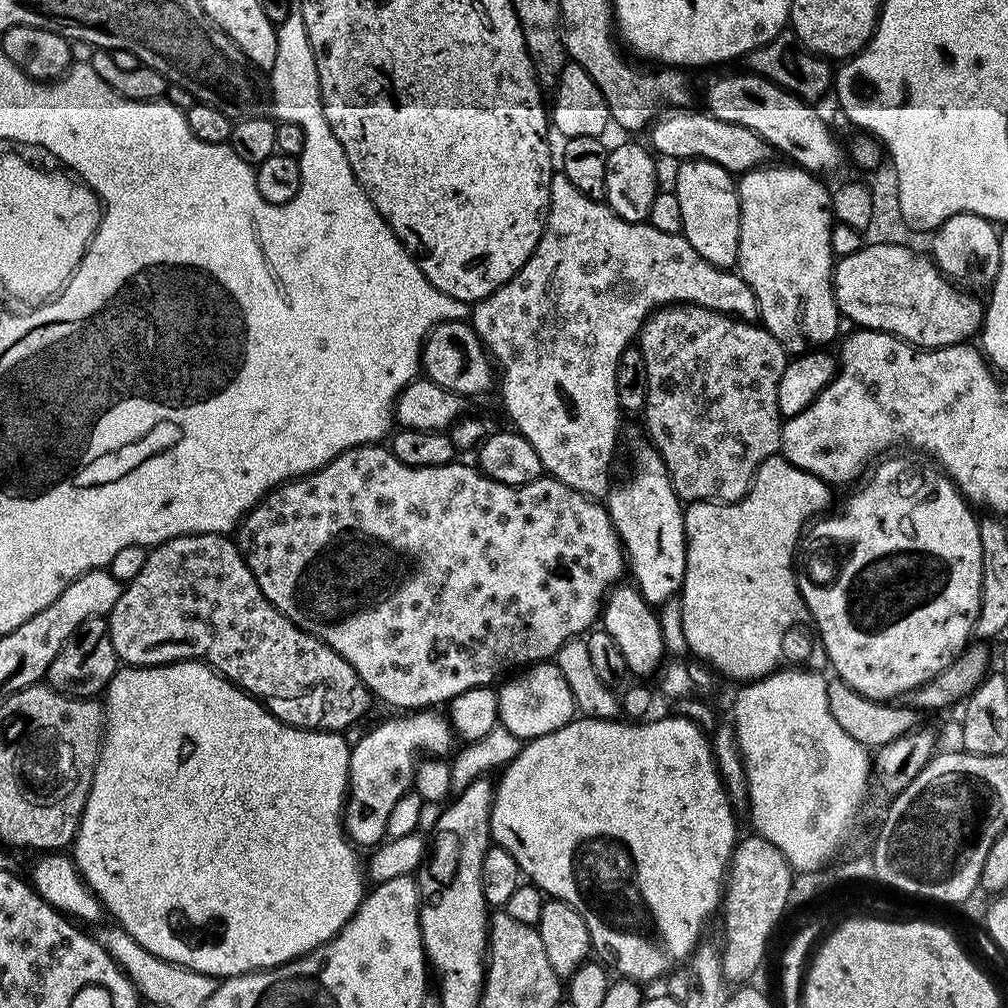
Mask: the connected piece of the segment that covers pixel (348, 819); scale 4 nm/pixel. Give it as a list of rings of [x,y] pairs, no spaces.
[[[420,710],[415,714],[400,714],[397,720],[384,720],[367,729],[357,745],[351,745],[348,753],[348,795],[344,802],[344,834],[353,845],[371,849],[379,845],[386,836],[386,818],[390,810],[413,787],[416,765],[422,754],[428,758],[448,758],[458,744],[458,736],[451,723],[436,710]]]

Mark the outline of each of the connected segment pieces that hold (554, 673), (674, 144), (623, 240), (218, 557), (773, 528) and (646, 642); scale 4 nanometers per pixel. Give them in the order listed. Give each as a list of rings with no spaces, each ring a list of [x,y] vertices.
[[[541,662],[528,666],[508,679],[498,688],[499,723],[521,742],[550,734],[566,726],[577,715],[574,694],[570,694],[570,686],[566,686],[566,678],[562,678],[562,670],[558,670],[556,663]]]
[[[689,107],[669,111],[651,125],[650,148],[653,153],[661,157],[669,156],[675,162],[709,160],[733,174],[763,168],[771,161],[768,159],[774,156],[774,149],[762,137],[754,134],[754,130],[746,130],[746,126],[738,126],[734,122],[722,122],[707,110],[692,111]]]
[[[563,174],[553,175],[550,182],[550,198],[548,199],[548,214],[544,222],[544,233],[540,236],[538,246],[532,251],[531,258],[517,270],[514,278],[510,278],[510,282],[506,282],[498,290],[494,290],[494,294],[490,294],[486,299],[475,301],[470,308],[472,328],[484,343],[489,357],[498,369],[500,400],[504,403],[505,414],[512,419],[511,427],[524,436],[526,442],[530,442],[530,446],[534,446],[545,473],[551,479],[560,480],[566,486],[578,490],[589,498],[607,497],[610,491],[608,475],[612,472],[612,455],[616,452],[616,427],[619,426],[620,419],[622,419],[620,403],[616,397],[618,362],[624,351],[633,347],[634,341],[639,337],[641,326],[656,309],[677,304],[696,304],[700,308],[731,314],[745,322],[756,322],[760,319],[758,298],[754,298],[754,290],[750,290],[747,282],[740,277],[739,271],[719,268],[706,262],[706,258],[702,258],[702,254],[698,254],[698,250],[694,250],[694,246],[690,246],[690,242],[683,234],[679,236],[662,234],[662,230],[654,230],[654,226],[650,223],[631,224],[626,222],[618,214],[614,214],[607,203],[591,200],[586,198],[586,194],[574,190],[570,178],[566,178]]]
[[[207,532],[206,534],[190,534],[189,536],[179,536],[170,538],[166,542],[155,545],[149,551],[146,558],[146,566],[142,566],[142,571],[135,576],[129,584],[124,585],[122,594],[118,602],[114,602],[114,610],[106,617],[108,629],[110,630],[110,642],[114,642],[114,654],[121,665],[133,668],[153,668],[159,664],[176,664],[179,660],[199,660],[216,669],[221,676],[232,681],[238,688],[243,688],[245,692],[256,697],[272,715],[278,717],[284,724],[291,724],[294,728],[307,728],[309,730],[319,730],[321,732],[339,733],[341,730],[359,724],[364,720],[363,716],[371,710],[374,705],[372,691],[358,678],[354,666],[346,662],[330,646],[324,643],[319,636],[311,636],[309,632],[303,632],[290,618],[283,616],[277,608],[262,594],[250,566],[246,566],[244,553],[239,543],[232,541],[233,537],[228,534],[218,532]]]
[[[777,454],[757,466],[747,496],[733,504],[698,500],[684,508],[684,541],[688,549],[684,586],[678,596],[680,632],[697,661],[713,669],[716,667],[722,675],[739,682],[761,680],[785,666],[803,666],[808,670],[829,667],[816,623],[796,585],[794,561],[798,556],[800,537],[810,521],[829,511],[832,492],[823,480]]]
[[[621,582],[608,593],[602,605],[602,631],[610,634],[610,638],[614,638],[614,643],[618,645],[618,650],[622,650],[622,658],[626,658],[626,666],[629,673],[636,678],[644,678],[640,676],[655,677],[661,671],[662,665],[665,663],[664,656],[664,628],[660,625],[660,620],[656,617],[657,609],[648,605],[640,597],[640,592],[635,586],[628,582]]]

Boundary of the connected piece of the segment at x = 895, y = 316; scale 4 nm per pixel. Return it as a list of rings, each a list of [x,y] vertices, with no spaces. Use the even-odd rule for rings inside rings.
[[[865,243],[849,256],[841,256],[835,261],[832,273],[832,289],[836,304],[845,321],[853,320],[853,325],[873,332],[888,332],[911,344],[913,348],[945,348],[951,344],[971,341],[980,331],[984,322],[985,305],[975,300],[975,295],[961,290],[953,284],[936,266],[935,260],[927,255],[914,252],[904,245],[872,245]]]

